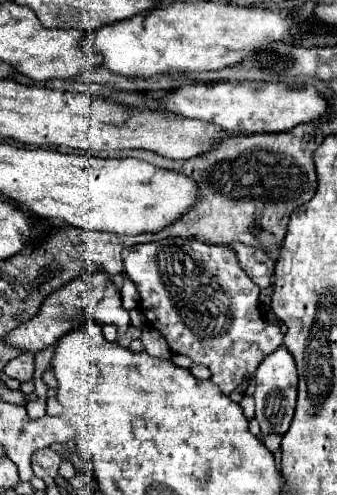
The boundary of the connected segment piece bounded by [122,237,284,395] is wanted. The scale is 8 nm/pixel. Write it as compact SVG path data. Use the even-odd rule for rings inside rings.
M166 237L154 243L140 243L122 251L124 271L134 281L140 295L140 311L150 327L158 329L174 353L188 355L194 363L202 363L210 369L210 381L220 387L224 395L230 395L244 377L252 377L260 359L282 345L284 335L276 325L268 325L258 307L256 283L248 279L238 265L236 251L226 245L208 245L186 237Z

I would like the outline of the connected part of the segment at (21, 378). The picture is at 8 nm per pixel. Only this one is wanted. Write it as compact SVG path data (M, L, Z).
M22 353L20 357L8 361L6 367L4 367L4 373L10 379L16 379L18 383L32 381L34 379L34 359L32 359L32 355L30 353Z

